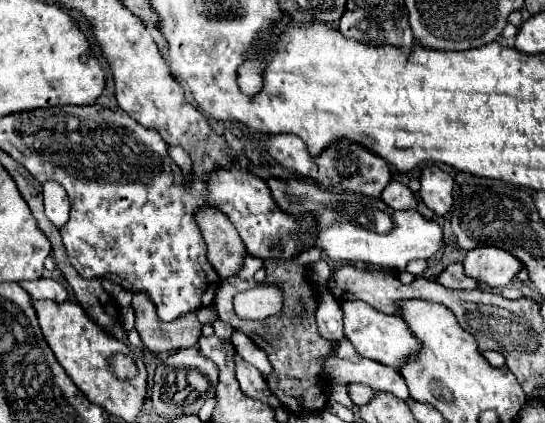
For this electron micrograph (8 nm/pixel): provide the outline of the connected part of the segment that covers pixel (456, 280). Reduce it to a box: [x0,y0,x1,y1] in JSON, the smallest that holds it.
[436,263,480,289]

